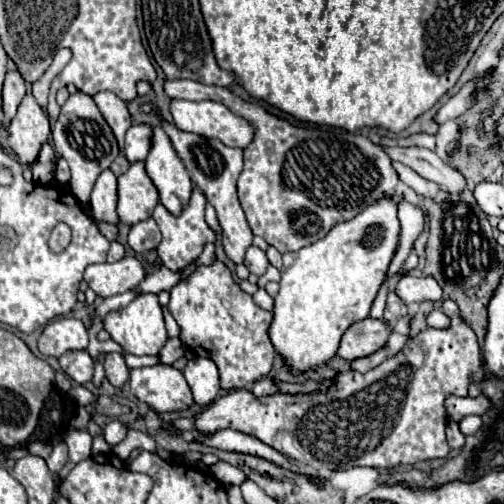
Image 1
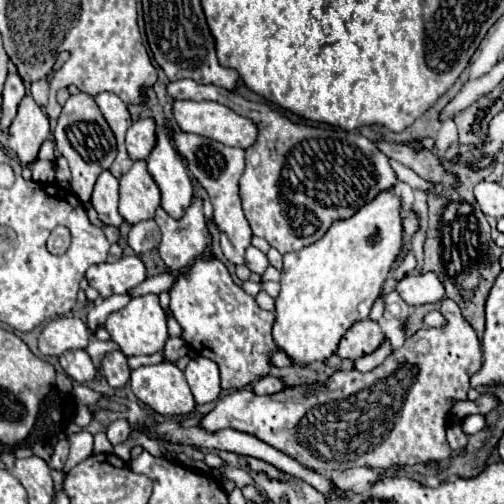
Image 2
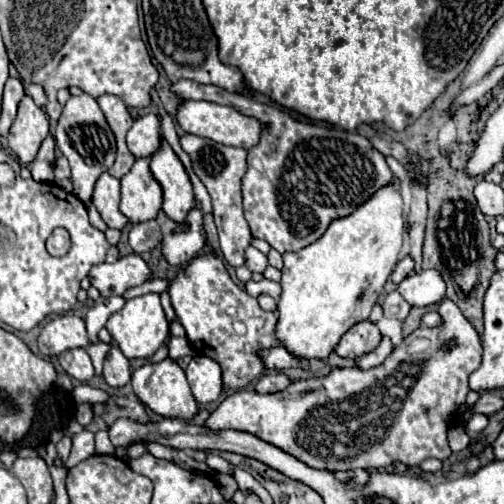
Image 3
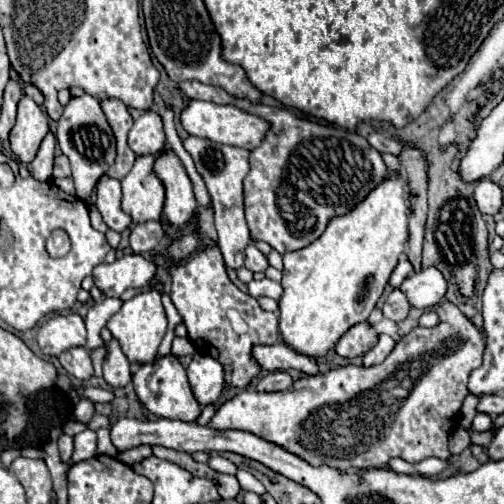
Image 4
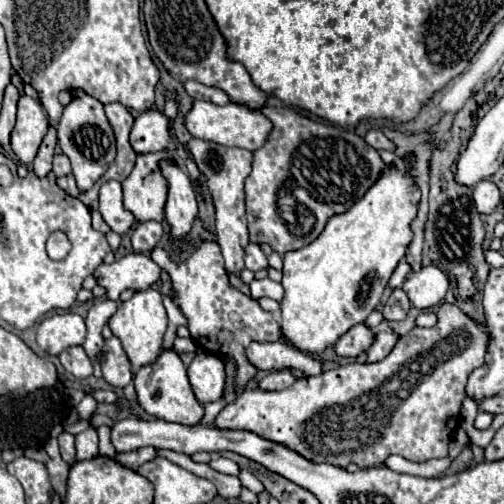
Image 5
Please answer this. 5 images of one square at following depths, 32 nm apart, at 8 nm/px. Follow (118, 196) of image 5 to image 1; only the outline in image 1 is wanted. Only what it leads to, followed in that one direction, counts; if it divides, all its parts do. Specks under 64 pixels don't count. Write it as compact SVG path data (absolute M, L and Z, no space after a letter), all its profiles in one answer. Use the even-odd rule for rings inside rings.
M104 170L96 184L94 184L94 190L90 194L90 210L94 214L96 220L104 220L104 222L110 222L110 224L118 224L118 214L116 214L116 200L118 200L118 194L116 194L116 176L112 174L112 170Z

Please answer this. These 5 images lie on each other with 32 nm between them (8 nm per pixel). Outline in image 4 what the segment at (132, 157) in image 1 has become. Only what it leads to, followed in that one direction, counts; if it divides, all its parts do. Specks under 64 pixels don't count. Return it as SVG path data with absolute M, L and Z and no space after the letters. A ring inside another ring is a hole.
M156 112L142 114L128 132L128 146L136 156L156 154L166 146L162 118Z

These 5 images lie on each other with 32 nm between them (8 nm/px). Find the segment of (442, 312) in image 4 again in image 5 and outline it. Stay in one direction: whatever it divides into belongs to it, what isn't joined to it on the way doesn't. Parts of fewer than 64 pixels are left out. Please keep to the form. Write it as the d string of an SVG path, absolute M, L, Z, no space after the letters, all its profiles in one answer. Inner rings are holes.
M440 304L438 308L438 324L432 328L414 328L410 330L406 336L402 336L398 340L398 344L394 346L394 350L376 364L346 364L328 372L322 372L318 376L308 376L308 378L300 378L296 380L296 384L292 384L292 388L280 390L280 392L264 392L264 390L242 390L234 402L226 404L220 414L214 420L216 428L238 428L238 430L250 430L266 440L272 440L276 444L284 444L286 448L292 448L296 454L304 456L306 460L314 462L314 464L332 464L332 466L340 466L346 468L348 464L356 464L360 468L372 468L372 466L384 466L386 458L390 454L398 454L406 460L412 462L424 462L430 458L446 458L448 456L448 444L450 444L450 434L454 434L454 428L458 428L458 418L460 418L460 406L462 400L466 398L466 380L472 374L472 370L476 370L478 366L484 364L484 354L486 354L486 346L488 346L488 334L484 326L478 326L472 318L464 316L464 312L460 312L460 308L456 308L454 304Z

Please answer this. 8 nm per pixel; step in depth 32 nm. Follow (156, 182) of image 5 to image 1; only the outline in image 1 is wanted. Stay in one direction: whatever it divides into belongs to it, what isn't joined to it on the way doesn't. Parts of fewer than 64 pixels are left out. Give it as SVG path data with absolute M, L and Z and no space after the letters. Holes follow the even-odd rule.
M134 162L128 172L118 176L118 218L120 224L138 224L152 216L154 206L160 202L156 186L146 176L144 162Z

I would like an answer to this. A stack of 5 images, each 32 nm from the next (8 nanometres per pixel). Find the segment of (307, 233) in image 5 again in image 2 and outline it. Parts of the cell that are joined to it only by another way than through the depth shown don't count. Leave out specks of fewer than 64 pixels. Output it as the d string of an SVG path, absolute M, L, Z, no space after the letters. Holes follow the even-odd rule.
M194 80L168 82L166 90L172 98L220 102L256 124L258 138L256 144L246 148L240 198L252 234L264 238L280 254L314 244L328 232L332 222L354 216L364 204L372 202L380 192L392 190L398 182L388 156L362 134L294 124L266 104L250 102L226 88L206 86Z

